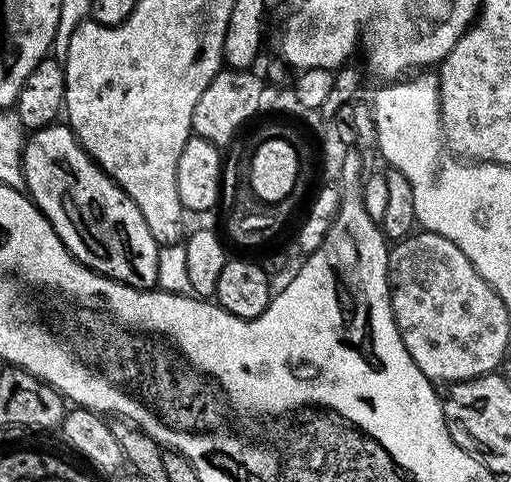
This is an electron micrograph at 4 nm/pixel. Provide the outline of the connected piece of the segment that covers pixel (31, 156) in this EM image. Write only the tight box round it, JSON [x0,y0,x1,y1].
[21,123,161,289]

